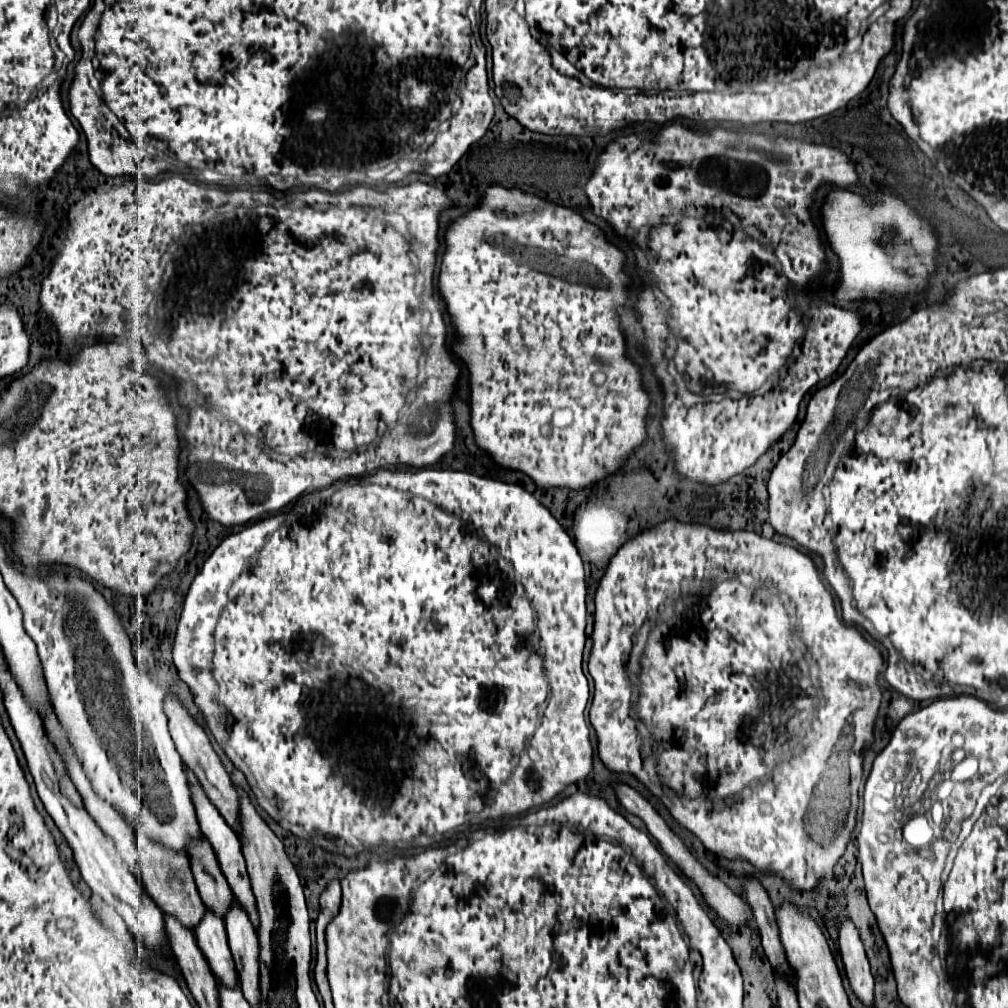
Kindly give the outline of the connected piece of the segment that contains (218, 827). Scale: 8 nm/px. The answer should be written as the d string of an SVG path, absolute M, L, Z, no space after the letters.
M191 771L187 773L187 781L189 781L191 797L193 797L193 803L195 803L195 809L197 809L197 819L199 819L201 831L207 837L207 841L211 841L211 845L213 845L213 853L215 853L219 865L221 865L221 873L225 875L225 879L227 879L227 883L233 891L233 897L237 897L237 901L241 901L241 905L245 905L245 911L249 913L249 921L253 921L253 925L257 925L257 909L253 909L253 891L249 889L249 877L247 877L247 869L245 869L245 859L243 859L243 853L241 853L239 837L231 831L231 827L225 823L225 819L219 815L219 811L211 805L211 801L207 799L207 795L201 789L197 777Z

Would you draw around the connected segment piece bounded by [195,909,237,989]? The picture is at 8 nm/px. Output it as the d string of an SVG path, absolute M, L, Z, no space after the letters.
M207 909L205 919L195 929L195 935L197 935L197 945L205 955L213 975L221 977L221 981L225 981L229 989L237 989L237 971L227 945L227 933L223 921Z

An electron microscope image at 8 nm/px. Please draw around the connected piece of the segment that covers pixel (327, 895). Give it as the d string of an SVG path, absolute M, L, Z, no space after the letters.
M333 879L321 895L321 911L317 919L317 965L315 971L325 971L325 929L329 921L339 913L341 907L341 885Z

